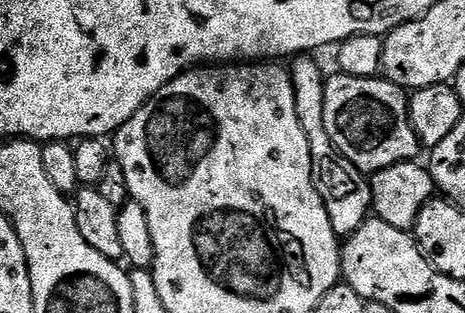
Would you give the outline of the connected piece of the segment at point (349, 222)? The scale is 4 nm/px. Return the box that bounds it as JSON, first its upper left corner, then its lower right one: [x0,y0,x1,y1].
[291,54,373,238]

